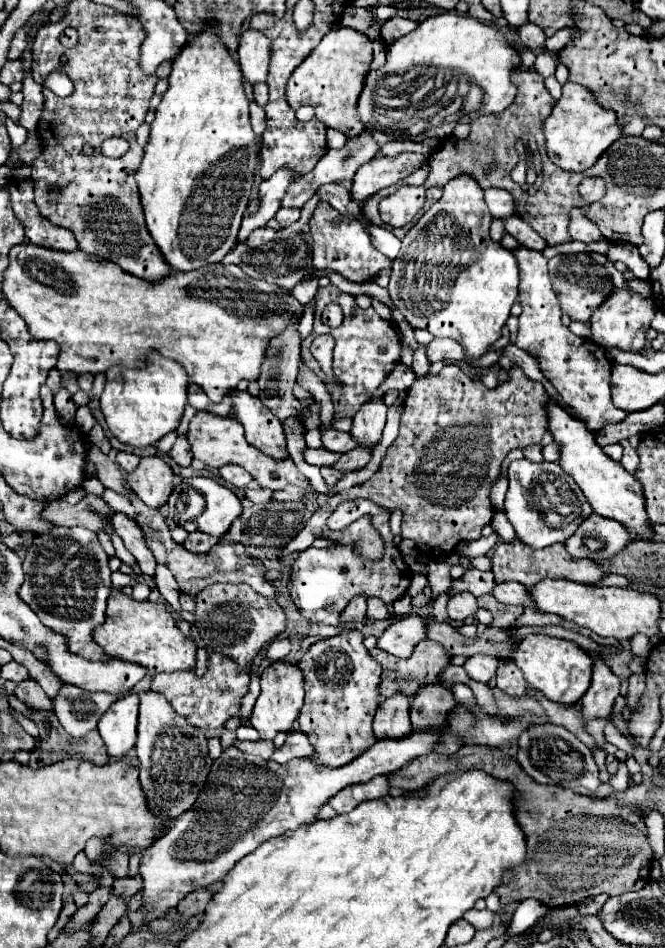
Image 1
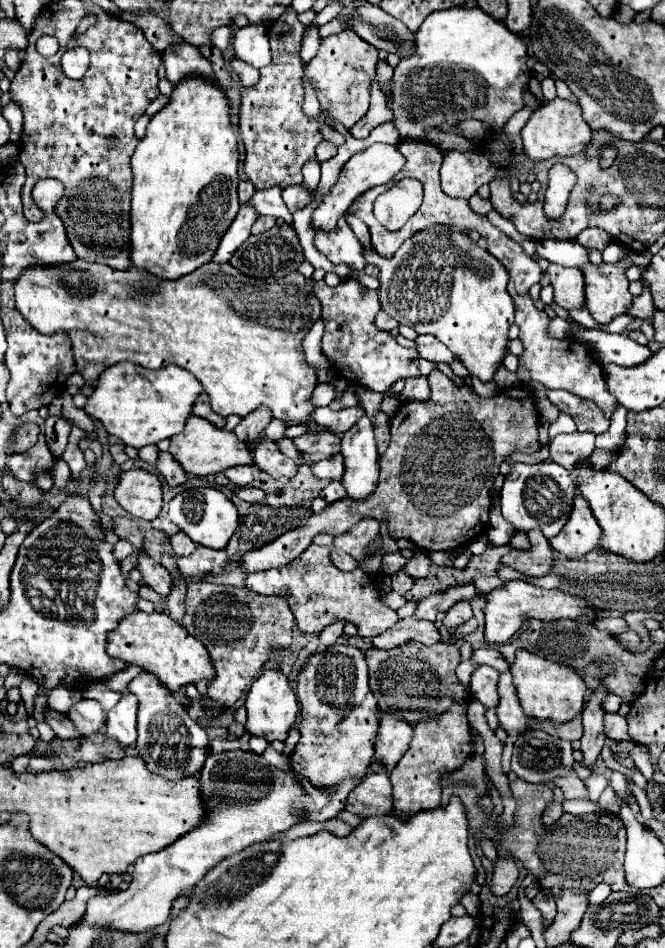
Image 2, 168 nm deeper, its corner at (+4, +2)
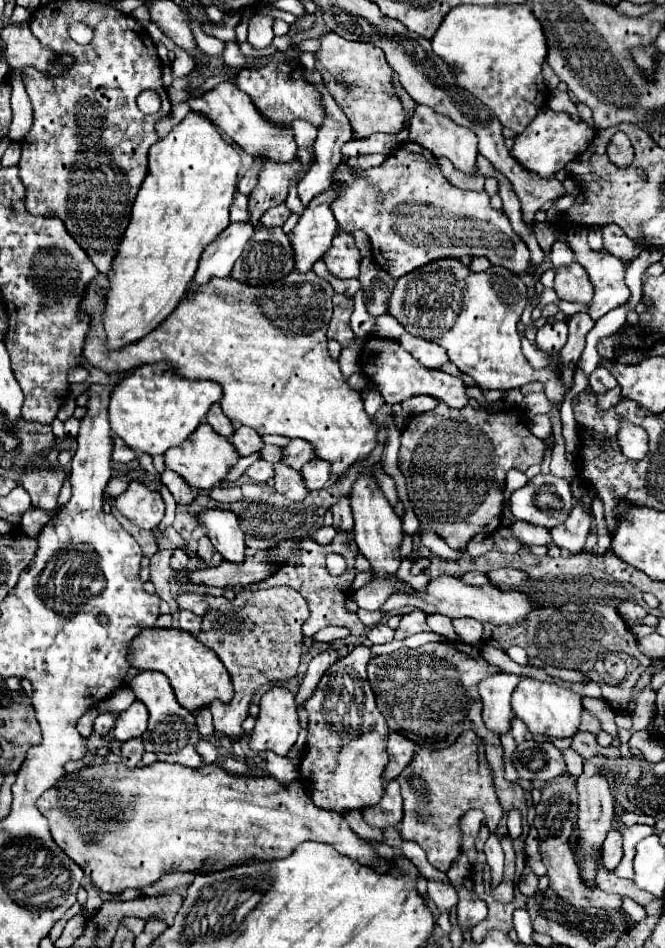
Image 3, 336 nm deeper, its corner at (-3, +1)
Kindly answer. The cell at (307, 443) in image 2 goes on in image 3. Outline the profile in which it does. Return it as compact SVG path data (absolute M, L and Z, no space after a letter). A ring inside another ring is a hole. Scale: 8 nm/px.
M291 439L291 443L283 449L283 463L291 465L293 469L301 469L305 463L317 459L315 449L305 439Z

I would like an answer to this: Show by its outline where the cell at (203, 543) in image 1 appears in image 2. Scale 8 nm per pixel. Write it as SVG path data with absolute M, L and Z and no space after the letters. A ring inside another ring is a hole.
M178 532L170 538L170 544L172 544L172 552L174 556L190 556L196 548L196 544L184 534L184 532Z

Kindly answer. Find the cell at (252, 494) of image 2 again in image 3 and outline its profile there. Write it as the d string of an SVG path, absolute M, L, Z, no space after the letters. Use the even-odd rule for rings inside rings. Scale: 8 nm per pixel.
M215 485L213 489L211 489L211 499L215 499L215 501L221 501L221 503L233 503L233 501L239 501L241 497L243 497L243 493L241 493L241 487L231 487L231 489L223 489L223 487L219 487L219 485Z

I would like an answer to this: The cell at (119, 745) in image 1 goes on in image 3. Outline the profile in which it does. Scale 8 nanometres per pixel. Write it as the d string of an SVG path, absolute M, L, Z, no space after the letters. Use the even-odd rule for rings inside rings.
M135 701L115 721L113 735L117 741L127 741L133 737L141 737L145 733L145 729L147 729L147 707L141 701Z

